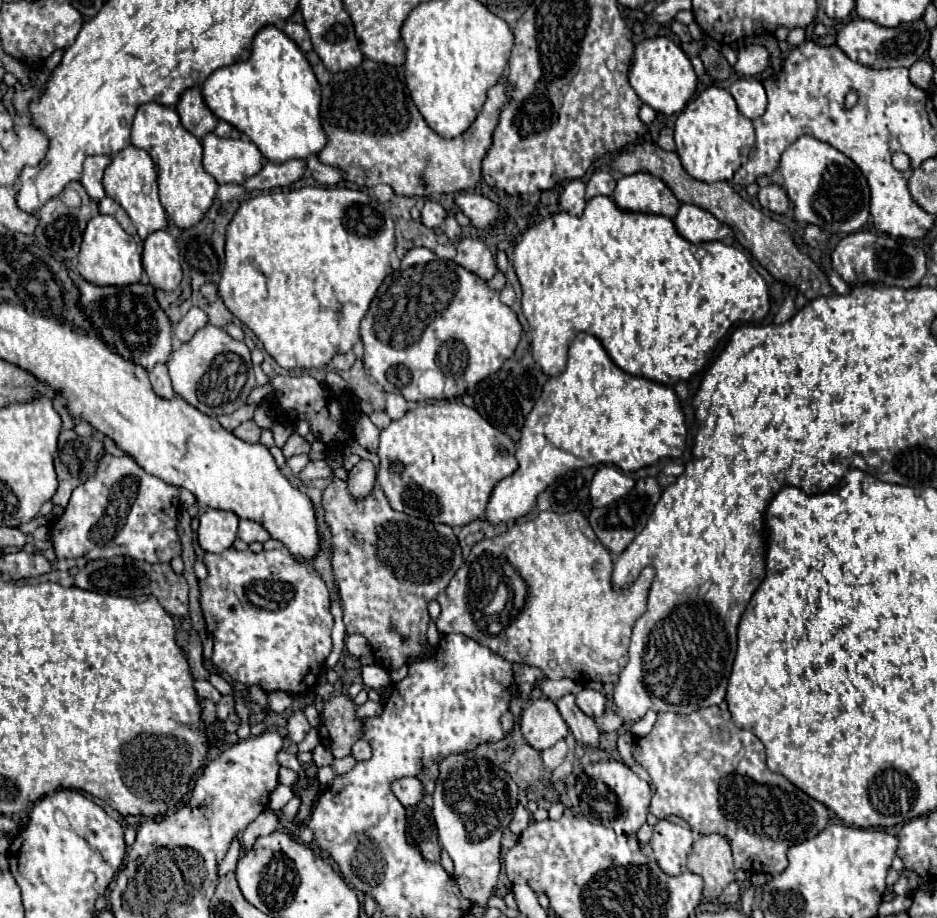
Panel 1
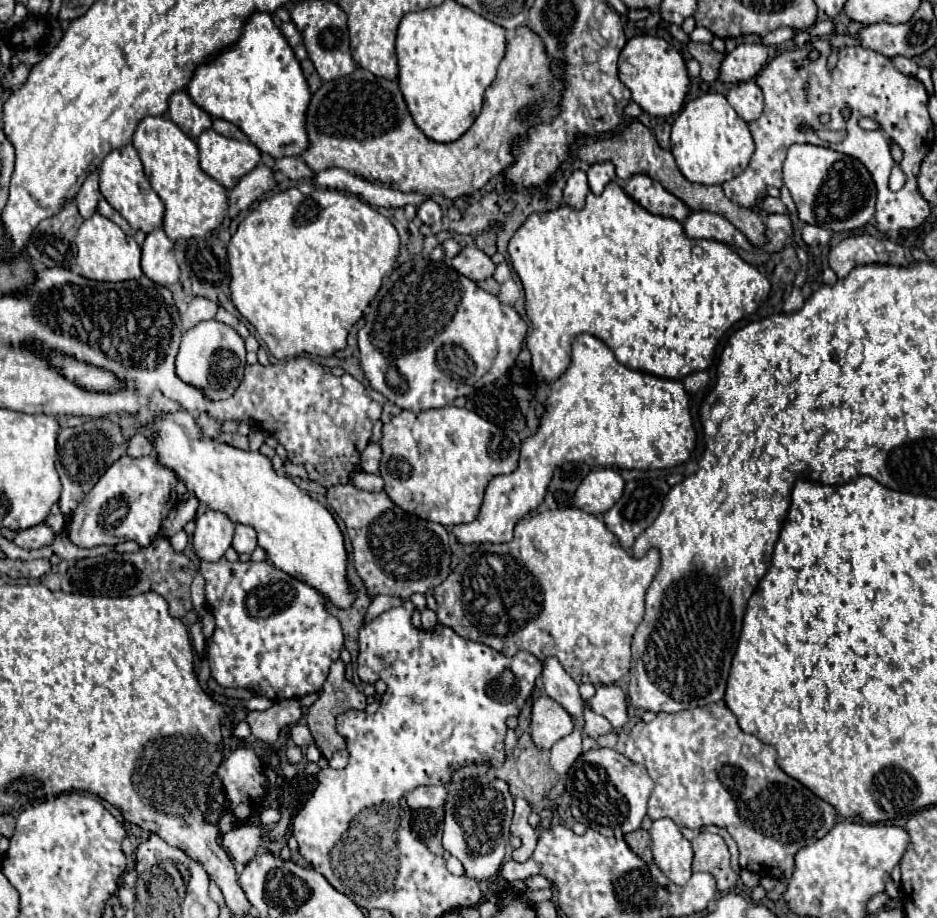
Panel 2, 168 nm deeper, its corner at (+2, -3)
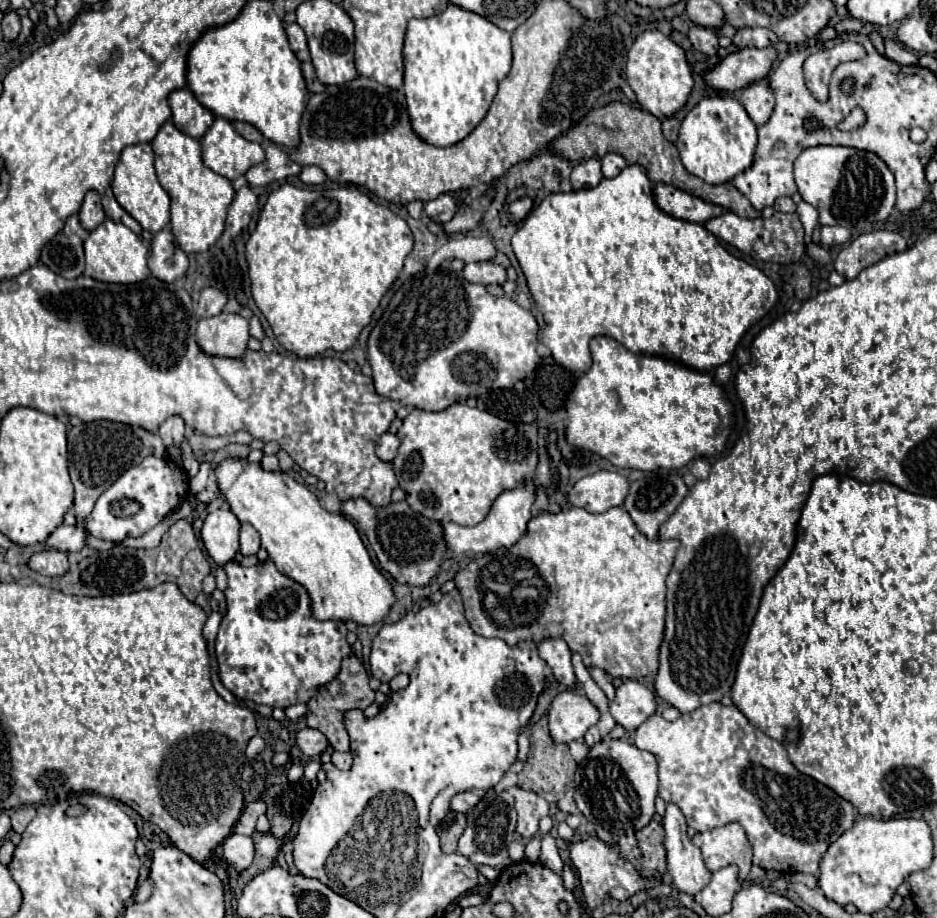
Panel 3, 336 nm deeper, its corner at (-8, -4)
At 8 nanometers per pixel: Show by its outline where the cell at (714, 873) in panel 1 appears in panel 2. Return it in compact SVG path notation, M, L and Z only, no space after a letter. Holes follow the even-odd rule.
M699 833L693 841L693 871L711 873L717 881L717 891L727 893L739 879L729 863L729 851L725 841L713 833Z

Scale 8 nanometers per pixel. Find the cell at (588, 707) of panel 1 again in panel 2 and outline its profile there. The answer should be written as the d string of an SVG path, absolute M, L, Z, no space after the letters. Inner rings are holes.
M601 685L597 687L595 697L587 701L587 707L597 715L609 719L609 723L619 729L627 721L627 701L623 691L617 685Z

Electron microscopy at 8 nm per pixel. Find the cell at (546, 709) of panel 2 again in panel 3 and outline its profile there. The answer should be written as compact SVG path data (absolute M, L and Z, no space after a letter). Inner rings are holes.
M561 692L549 708L549 732L555 742L571 742L585 736L597 724L599 712L593 702L579 692Z

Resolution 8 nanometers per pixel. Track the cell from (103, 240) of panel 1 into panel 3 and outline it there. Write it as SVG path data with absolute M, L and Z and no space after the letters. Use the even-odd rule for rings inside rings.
M105 220L99 224L85 240L85 260L87 260L87 274L101 282L111 284L135 284L137 280L145 280L149 276L149 248L143 244L143 240L129 230L125 224L115 220Z

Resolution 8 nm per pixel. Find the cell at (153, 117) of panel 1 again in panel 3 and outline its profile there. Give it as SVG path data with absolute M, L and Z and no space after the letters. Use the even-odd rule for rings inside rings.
M165 122L151 142L155 150L155 170L161 186L171 198L171 232L179 248L187 254L207 252L225 228L227 208L235 198L231 182L207 168L201 160L199 140L179 132L171 122Z

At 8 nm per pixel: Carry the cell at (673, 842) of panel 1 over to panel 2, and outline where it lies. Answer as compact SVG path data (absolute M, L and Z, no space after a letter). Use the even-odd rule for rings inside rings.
M657 819L649 831L653 839L653 861L655 865L675 883L685 885L691 877L693 849L683 837L681 829L671 819Z

